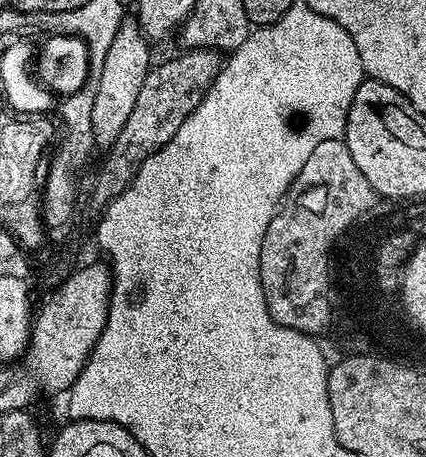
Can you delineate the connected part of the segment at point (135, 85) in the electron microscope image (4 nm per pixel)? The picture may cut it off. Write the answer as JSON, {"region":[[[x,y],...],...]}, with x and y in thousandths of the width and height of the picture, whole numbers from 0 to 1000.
{"region":[[[312,37],[291,39],[289,55],[277,63],[275,81],[249,123],[246,147],[239,149],[232,175],[228,217],[221,219],[214,249],[221,309],[230,328],[261,326],[312,247],[324,201],[331,199],[331,188],[340,182],[340,166],[359,140],[350,105],[354,105],[352,92],[326,61],[324,44]]]}

